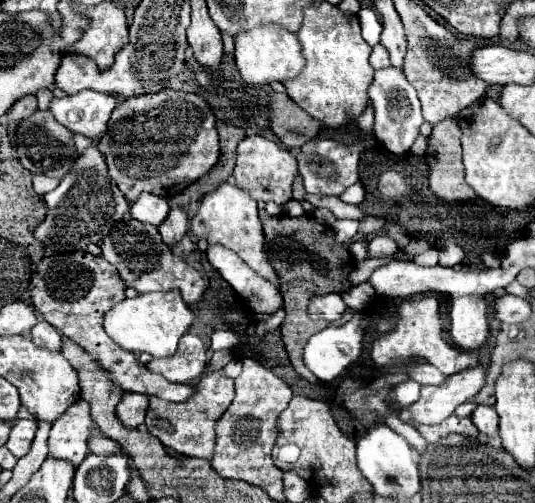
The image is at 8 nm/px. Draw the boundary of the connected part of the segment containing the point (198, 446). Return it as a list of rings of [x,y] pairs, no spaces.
[[[222,372],[202,376],[196,386],[196,394],[186,402],[174,404],[174,402],[166,402],[166,400],[150,396],[150,408],[146,412],[146,428],[166,448],[176,450],[178,454],[210,458],[212,448],[214,448],[214,422],[226,412],[232,398],[234,398],[232,378],[224,376]]]

